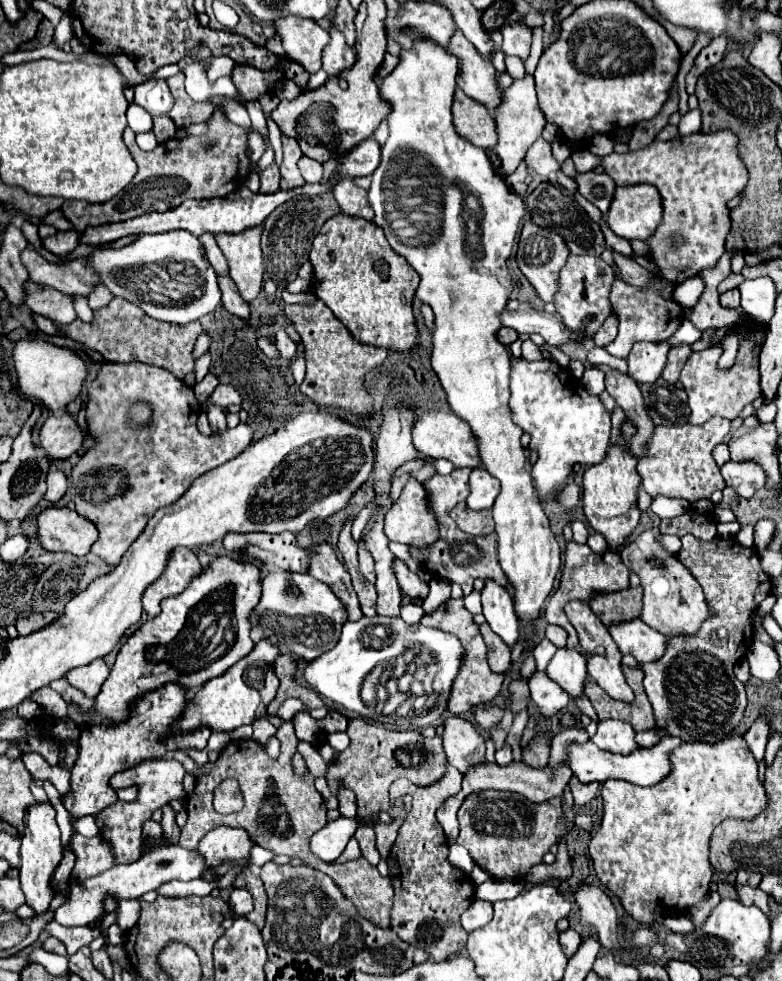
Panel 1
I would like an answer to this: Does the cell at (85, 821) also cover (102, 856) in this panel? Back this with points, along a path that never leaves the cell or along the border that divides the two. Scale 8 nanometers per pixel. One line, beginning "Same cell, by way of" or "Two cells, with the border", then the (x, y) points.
Two cells, with the border (74, 832), (80, 833), (82, 834), (82, 836), (85, 836), (86, 838), (95, 838), (96, 836), (100, 835)

